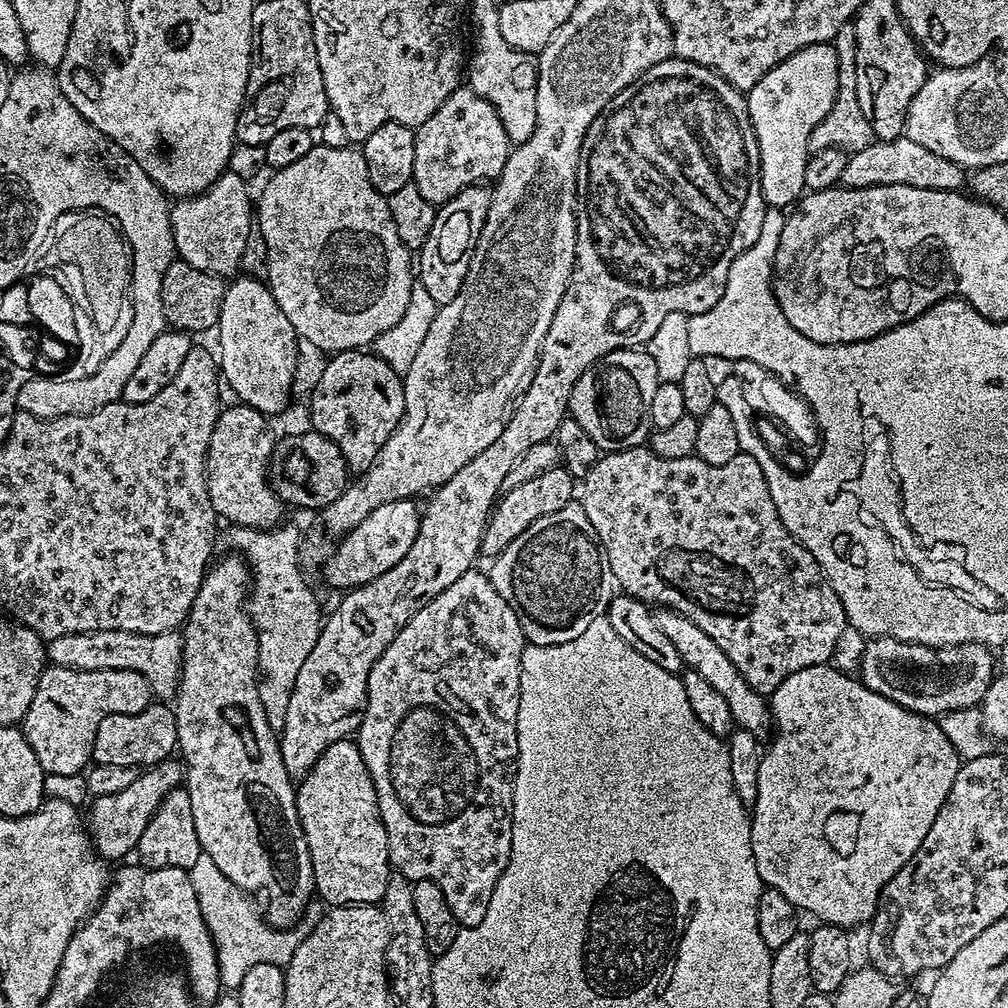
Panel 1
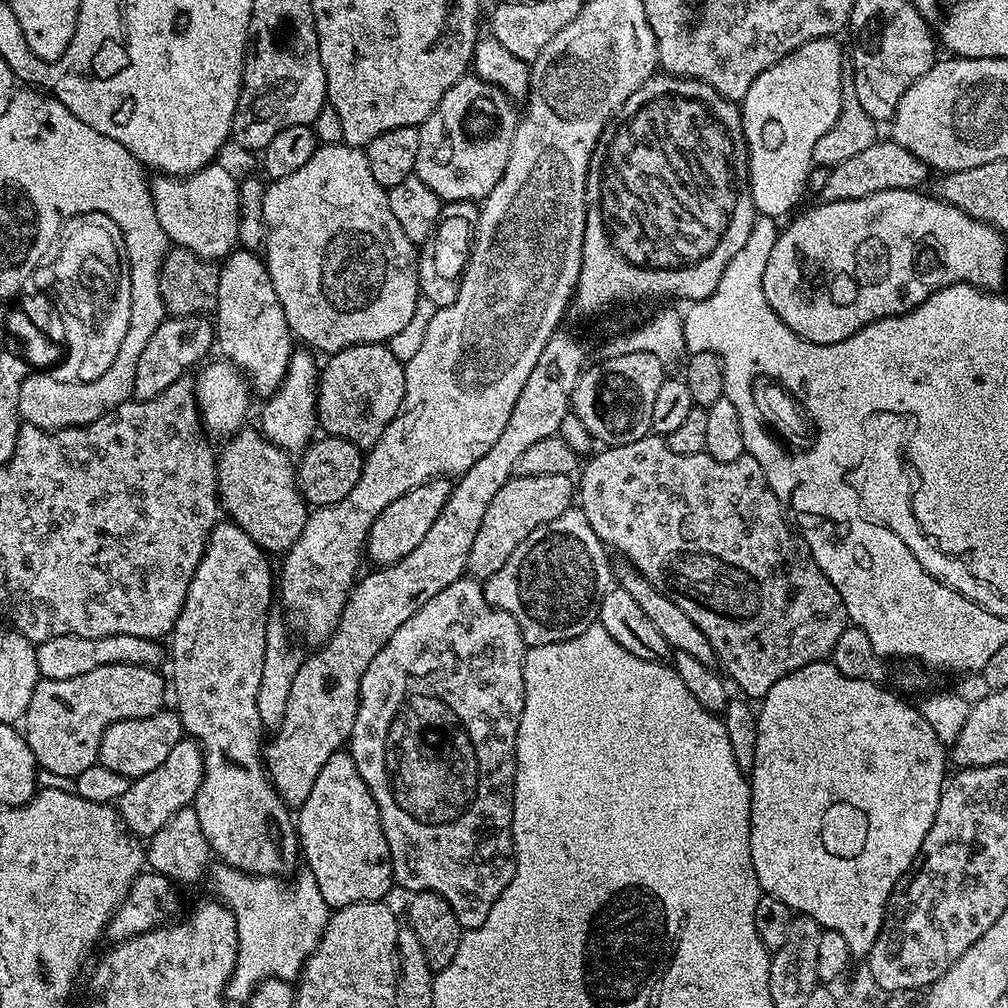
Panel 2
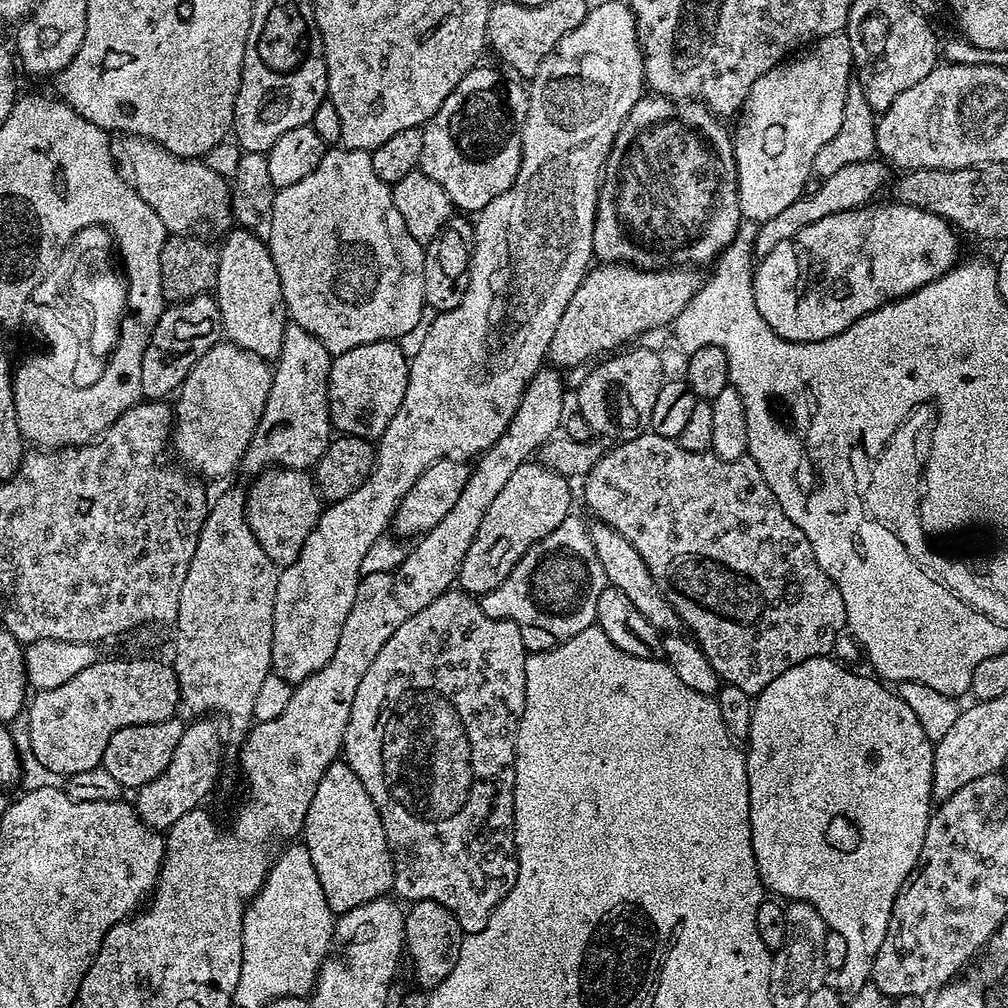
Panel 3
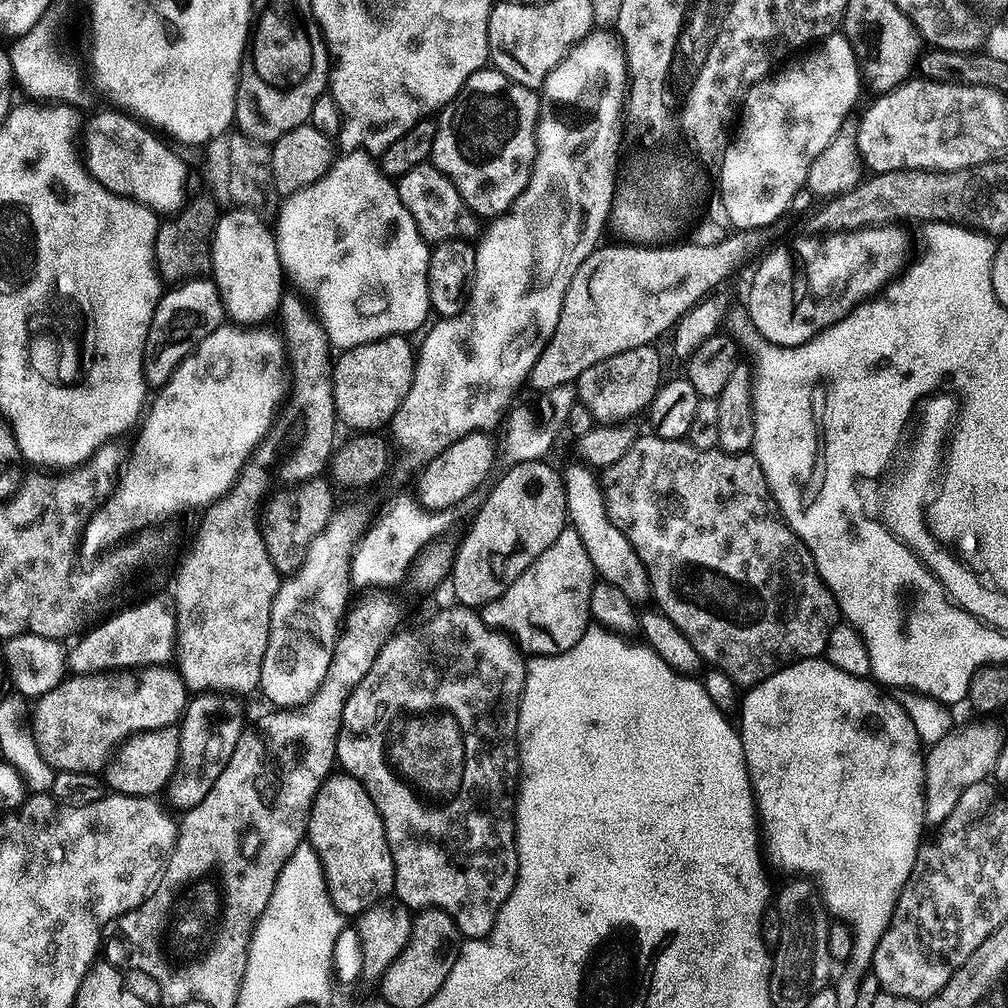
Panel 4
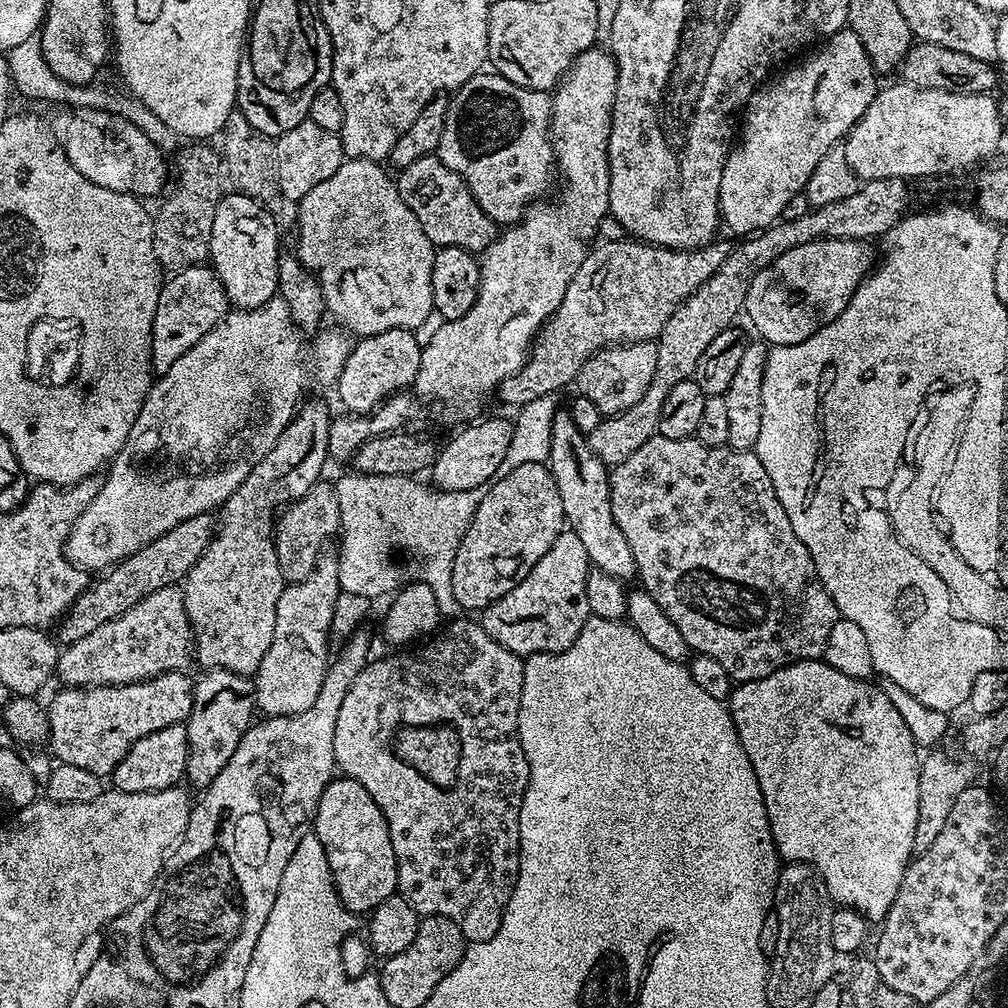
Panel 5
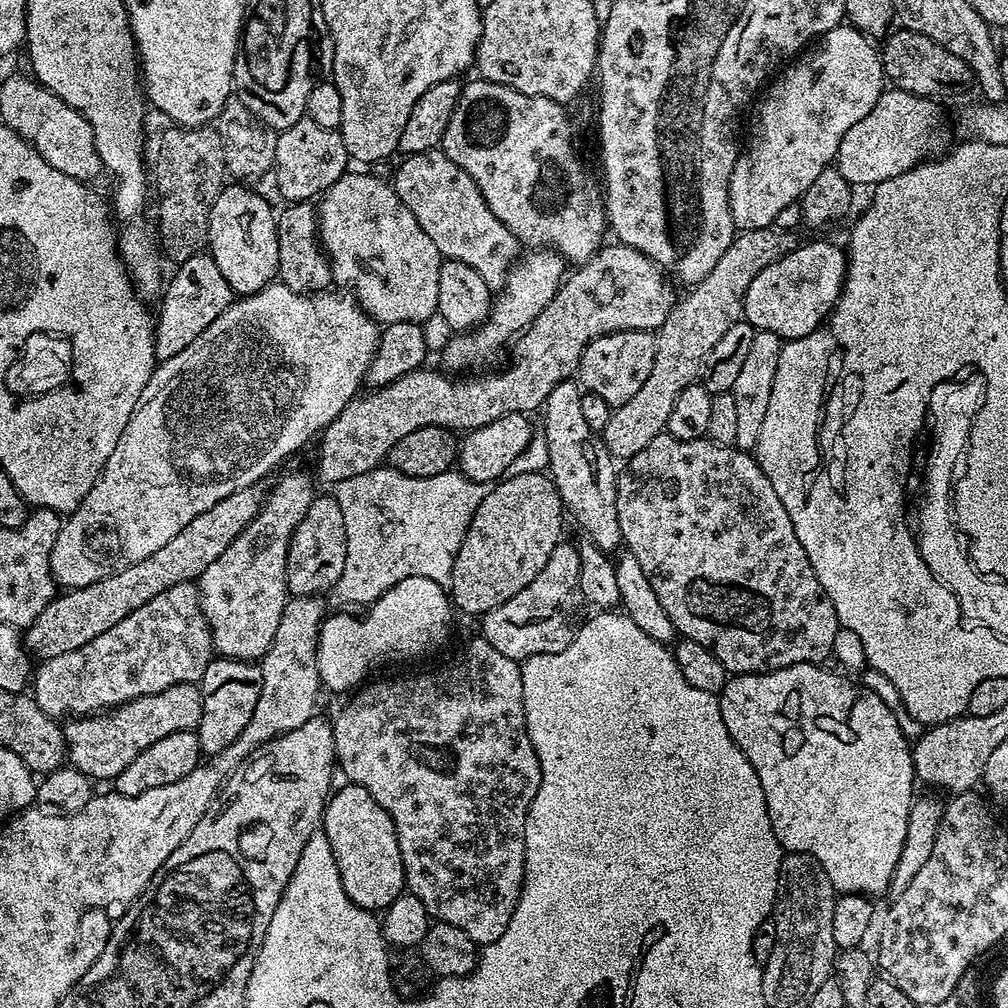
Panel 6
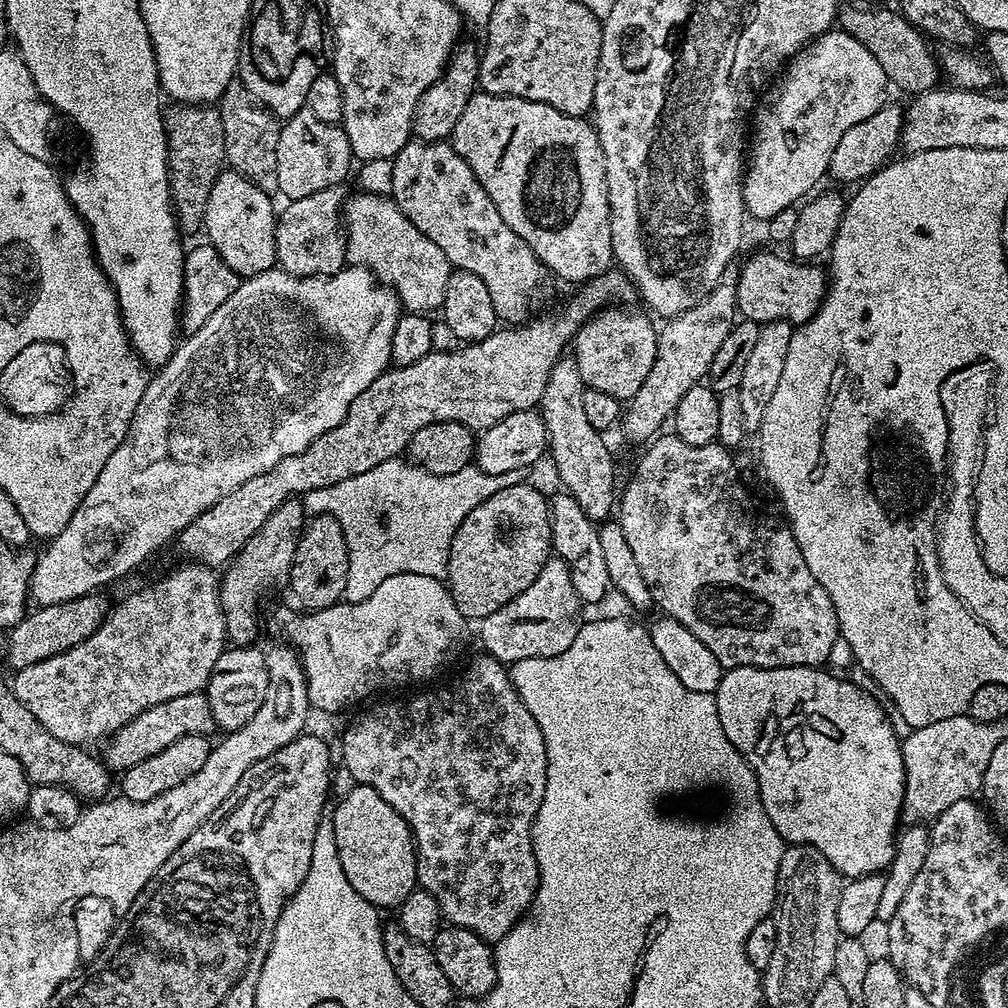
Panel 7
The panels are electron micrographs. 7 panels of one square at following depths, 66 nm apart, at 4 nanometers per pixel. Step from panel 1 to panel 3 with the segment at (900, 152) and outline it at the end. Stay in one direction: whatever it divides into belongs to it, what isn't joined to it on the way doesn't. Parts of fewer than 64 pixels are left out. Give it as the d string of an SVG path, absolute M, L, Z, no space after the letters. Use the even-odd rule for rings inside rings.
M873 158L862 162L850 162L850 166L842 166L842 170L838 170L837 173L823 177L816 189L813 187L807 194L799 196L797 200L790 202L790 206L786 206L786 210L774 214L774 218L763 221L756 228L755 251L760 256L765 256L770 254L770 250L774 250L774 246L778 246L778 242L794 238L798 230L818 222L818 218L865 207L873 199L871 196L887 182L888 171L889 165L883 159Z

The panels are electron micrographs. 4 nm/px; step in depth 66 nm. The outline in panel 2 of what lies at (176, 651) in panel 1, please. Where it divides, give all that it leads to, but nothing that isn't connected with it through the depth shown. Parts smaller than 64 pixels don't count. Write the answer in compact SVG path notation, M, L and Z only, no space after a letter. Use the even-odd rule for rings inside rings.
M110 634L106 638L78 638L77 636L59 636L42 640L36 644L36 657L41 677L46 680L78 678L78 674L90 674L98 666L111 664L147 664L159 665L161 645L154 640L138 638L130 634Z

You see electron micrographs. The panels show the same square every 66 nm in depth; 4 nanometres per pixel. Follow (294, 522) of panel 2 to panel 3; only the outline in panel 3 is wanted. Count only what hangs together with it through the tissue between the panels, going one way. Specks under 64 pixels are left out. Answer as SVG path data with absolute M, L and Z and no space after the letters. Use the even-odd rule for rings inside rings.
M273 466L264 469L249 484L252 485L246 488L244 513L250 530L277 569L289 568L302 554L302 546L306 546L306 538L310 538L310 530L314 530L322 511L322 497L316 490L315 479L299 468Z

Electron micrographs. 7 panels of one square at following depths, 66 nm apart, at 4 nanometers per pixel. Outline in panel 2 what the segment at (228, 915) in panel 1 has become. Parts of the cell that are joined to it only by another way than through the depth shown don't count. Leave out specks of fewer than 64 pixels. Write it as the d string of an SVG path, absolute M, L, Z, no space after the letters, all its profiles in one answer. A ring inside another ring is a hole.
M223 862L209 867L206 884L216 891L215 899L232 911L238 930L236 965L226 989L228 1000L247 1002L252 989L269 976L295 981L316 948L328 925L330 909L312 872L301 871L296 878L292 885L288 885L275 876L251 876Z

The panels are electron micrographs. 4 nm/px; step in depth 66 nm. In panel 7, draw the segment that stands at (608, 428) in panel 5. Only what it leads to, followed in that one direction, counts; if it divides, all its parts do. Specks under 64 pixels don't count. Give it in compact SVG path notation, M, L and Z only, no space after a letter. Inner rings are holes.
M733 271L725 272L719 283L690 310L663 323L666 325L657 333L654 365L621 415L620 431L626 439L641 444L651 441L671 419L682 395L707 377L710 363L738 316L736 277Z

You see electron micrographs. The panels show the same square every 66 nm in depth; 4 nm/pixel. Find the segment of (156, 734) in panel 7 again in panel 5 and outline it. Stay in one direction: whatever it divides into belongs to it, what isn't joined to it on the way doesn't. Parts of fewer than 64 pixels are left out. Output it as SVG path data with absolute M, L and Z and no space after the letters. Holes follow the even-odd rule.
M183 671L164 672L149 680L139 680L133 684L103 684L93 688L61 687L60 693L46 704L48 716L47 747L52 747L55 758L61 764L79 766L82 770L90 770L90 774L98 774L102 778L111 777L112 772L126 758L130 746L138 742L138 738L146 738L146 734L154 734L154 730L162 730L166 726L184 724L192 713L194 697L192 697L192 680Z

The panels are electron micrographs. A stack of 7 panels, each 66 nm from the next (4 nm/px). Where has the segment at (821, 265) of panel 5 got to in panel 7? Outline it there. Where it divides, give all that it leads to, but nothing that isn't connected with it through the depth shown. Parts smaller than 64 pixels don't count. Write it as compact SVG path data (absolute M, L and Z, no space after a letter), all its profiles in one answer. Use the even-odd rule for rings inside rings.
M760 252L757 256L750 257L740 270L738 269L736 306L743 319L752 320L758 325L787 320L789 324L799 326L820 309L826 295L825 269L823 272L816 262L801 262L785 256Z

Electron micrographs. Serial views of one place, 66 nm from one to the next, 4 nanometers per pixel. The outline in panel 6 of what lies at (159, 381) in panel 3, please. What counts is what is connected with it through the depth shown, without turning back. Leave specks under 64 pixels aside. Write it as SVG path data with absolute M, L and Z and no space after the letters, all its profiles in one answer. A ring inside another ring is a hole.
M211 254L181 260L177 268L180 269L163 289L164 302L160 306L160 316L158 312L154 320L157 361L169 360L174 358L174 354L186 350L186 346L190 346L190 342L194 342L194 338L198 338L198 334L202 334L202 330L214 322L214 318L222 315L234 299L230 282L222 278L222 270L218 270Z

